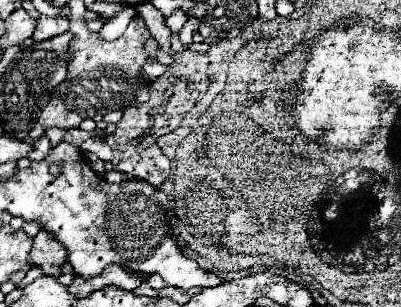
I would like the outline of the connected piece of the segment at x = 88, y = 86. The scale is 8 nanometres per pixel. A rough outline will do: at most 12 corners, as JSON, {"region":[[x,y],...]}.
{"region":[[140,16],[110,42],[70,20],[68,76],[30,138],[150,98],[160,44]]}

